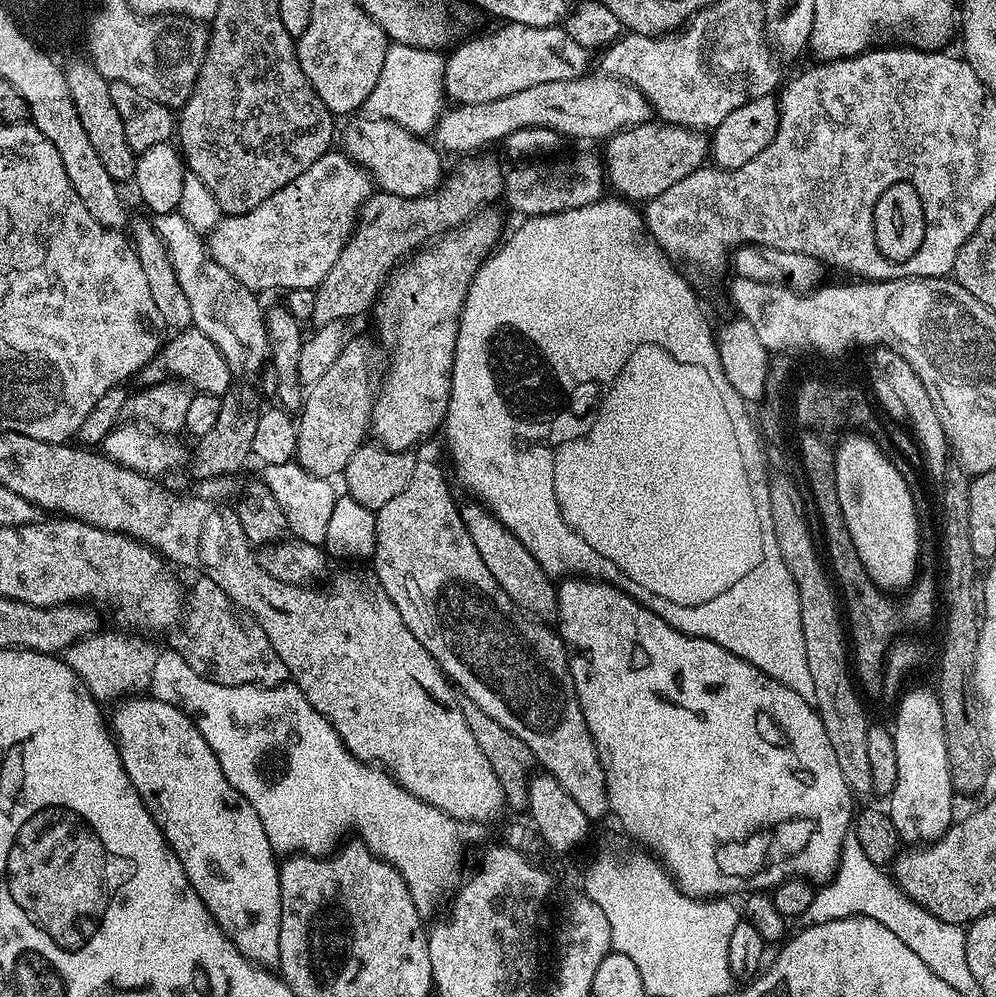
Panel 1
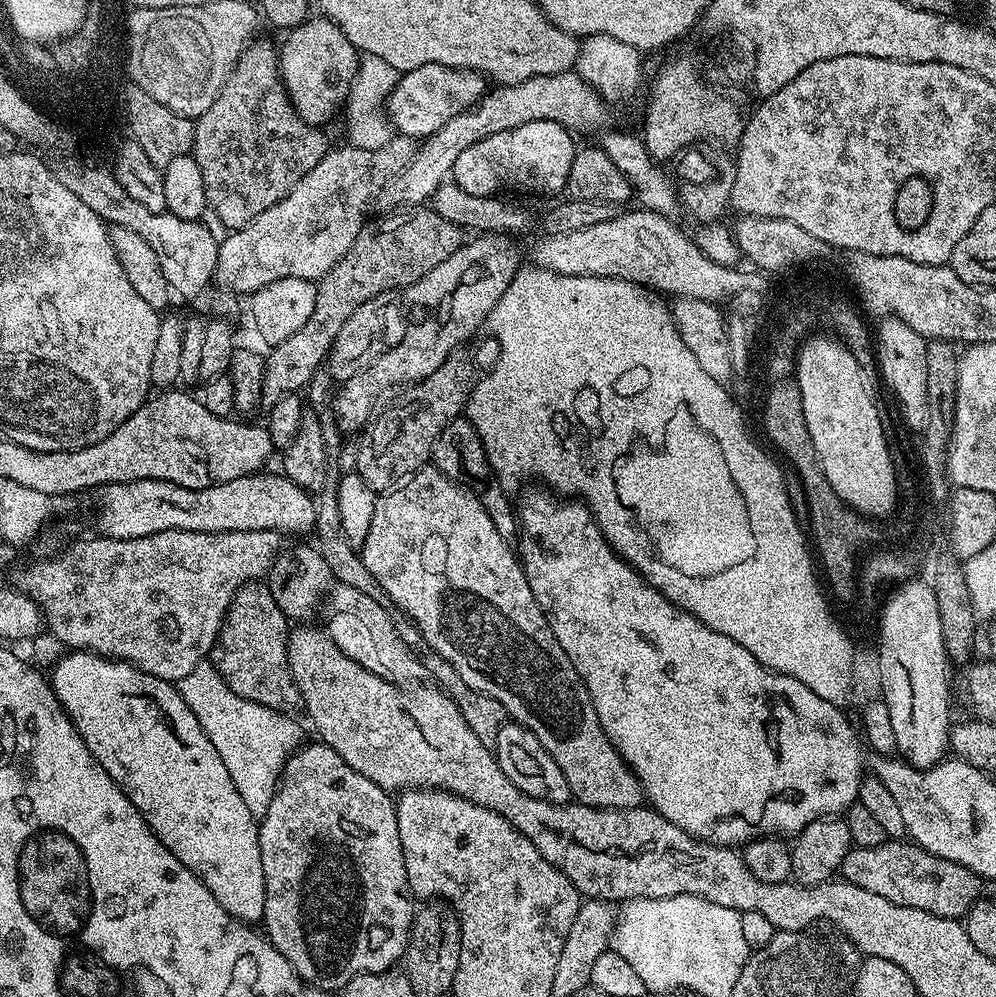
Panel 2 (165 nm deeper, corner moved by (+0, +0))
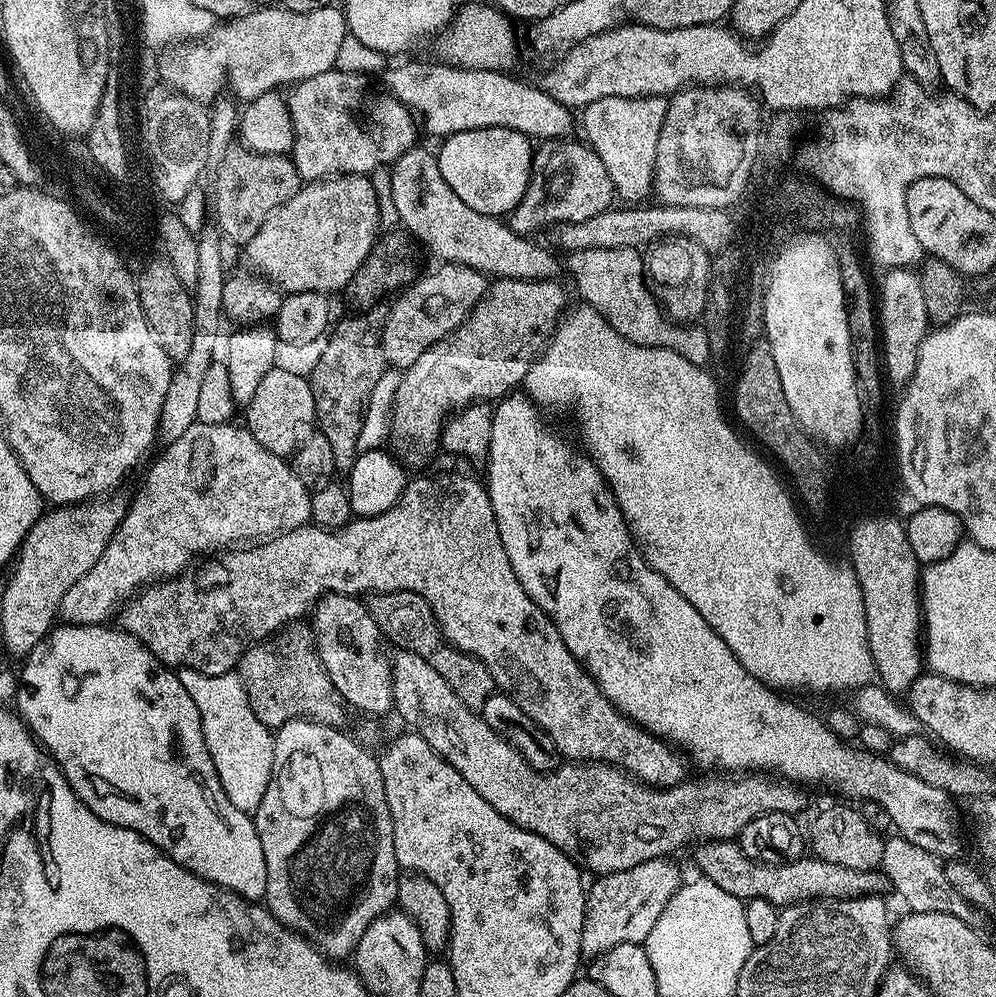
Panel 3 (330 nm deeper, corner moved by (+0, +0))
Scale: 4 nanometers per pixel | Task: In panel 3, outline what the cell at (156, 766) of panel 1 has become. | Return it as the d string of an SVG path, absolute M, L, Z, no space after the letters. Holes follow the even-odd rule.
M66 624L53 627L41 638L37 645L23 661L24 669L19 669L19 688L14 701L14 708L22 717L37 741L46 749L55 763L60 765L68 785L76 791L76 797L91 812L98 814L111 824L134 830L164 855L178 862L195 876L217 884L219 888L238 894L243 900L263 901L266 894L266 854L262 854L262 842L256 833L256 821L249 813L238 810L230 798L226 798L226 790L222 790L222 782L216 773L214 762L210 758L210 750L206 750L206 738L202 734L202 722L198 714L198 706L194 706L194 698L186 694L186 686L182 686L179 675L167 664L162 663L138 638L125 632L119 626L104 624Z

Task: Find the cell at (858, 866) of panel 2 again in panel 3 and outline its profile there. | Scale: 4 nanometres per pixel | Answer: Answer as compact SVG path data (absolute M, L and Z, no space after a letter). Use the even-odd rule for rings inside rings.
M705 840L697 843L696 864L701 868L703 879L722 886L726 894L734 894L742 901L766 898L771 904L787 906L799 904L801 900L819 898L843 899L859 894L876 894L885 886L886 880L879 871L847 868L829 860L801 858L787 864L767 864L755 860L741 850L739 843L732 840Z

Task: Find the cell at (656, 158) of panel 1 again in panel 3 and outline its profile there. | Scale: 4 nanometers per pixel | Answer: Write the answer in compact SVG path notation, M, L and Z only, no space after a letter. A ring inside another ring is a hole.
M572 138L543 141L532 153L532 173L530 182L526 186L526 194L522 194L522 202L507 217L506 223L518 236L525 238L533 235L539 224L551 226L553 224L573 224L586 222L586 218L594 218L594 214L602 214L613 207L614 189L610 182L610 174L606 174L606 166L602 166L602 158L587 143L575 144Z

